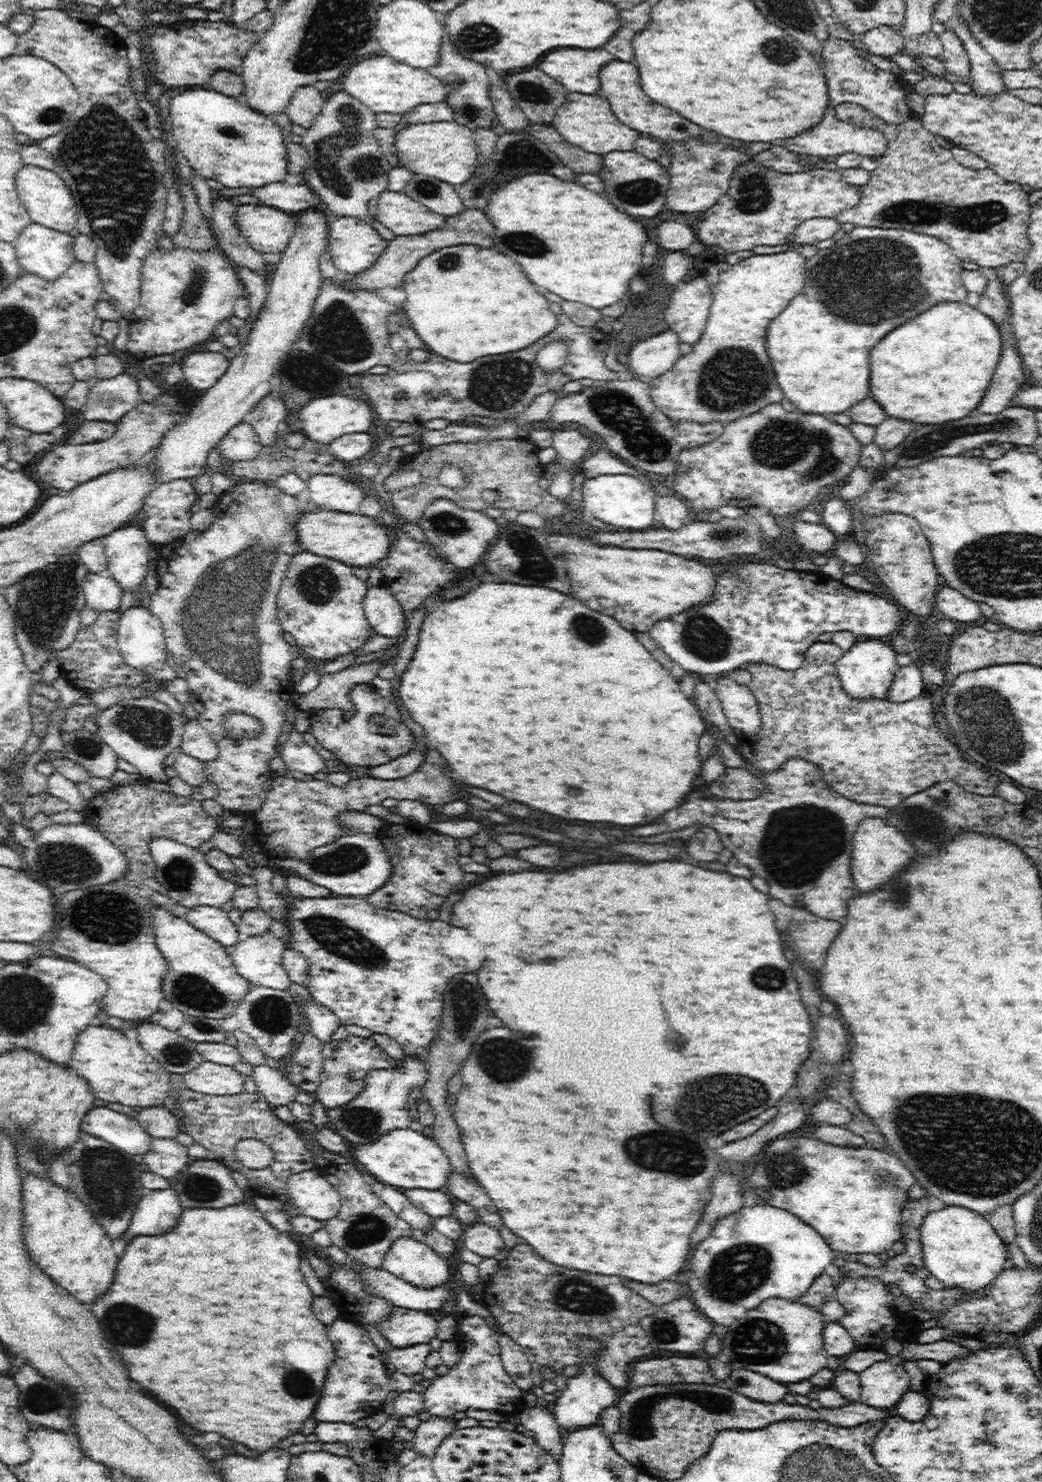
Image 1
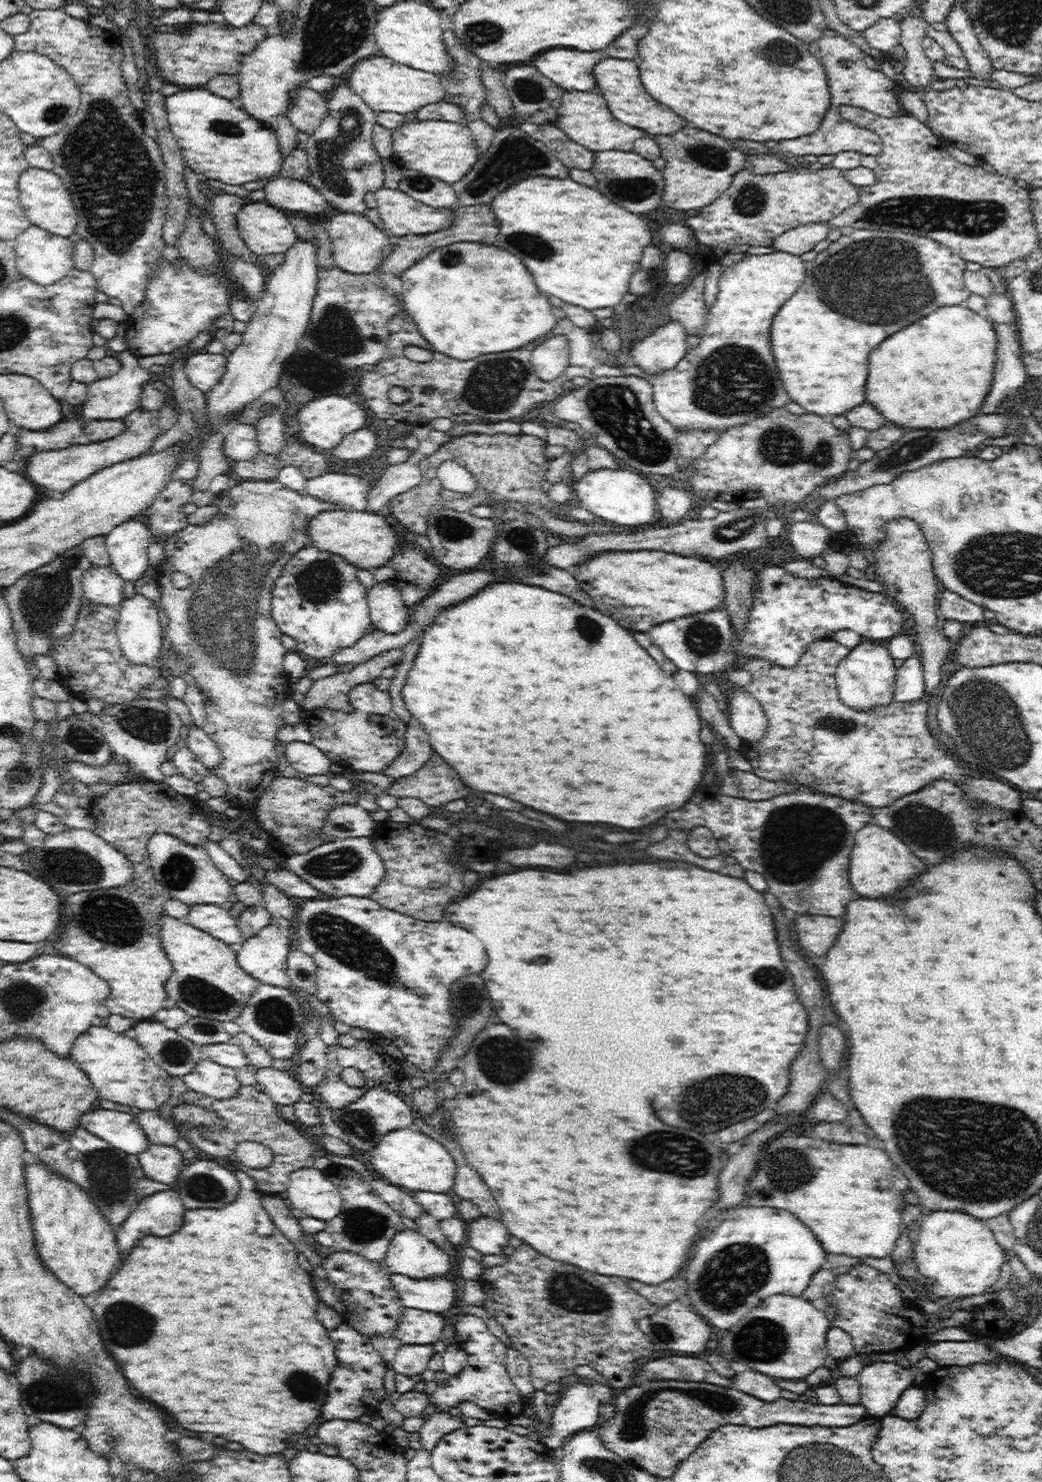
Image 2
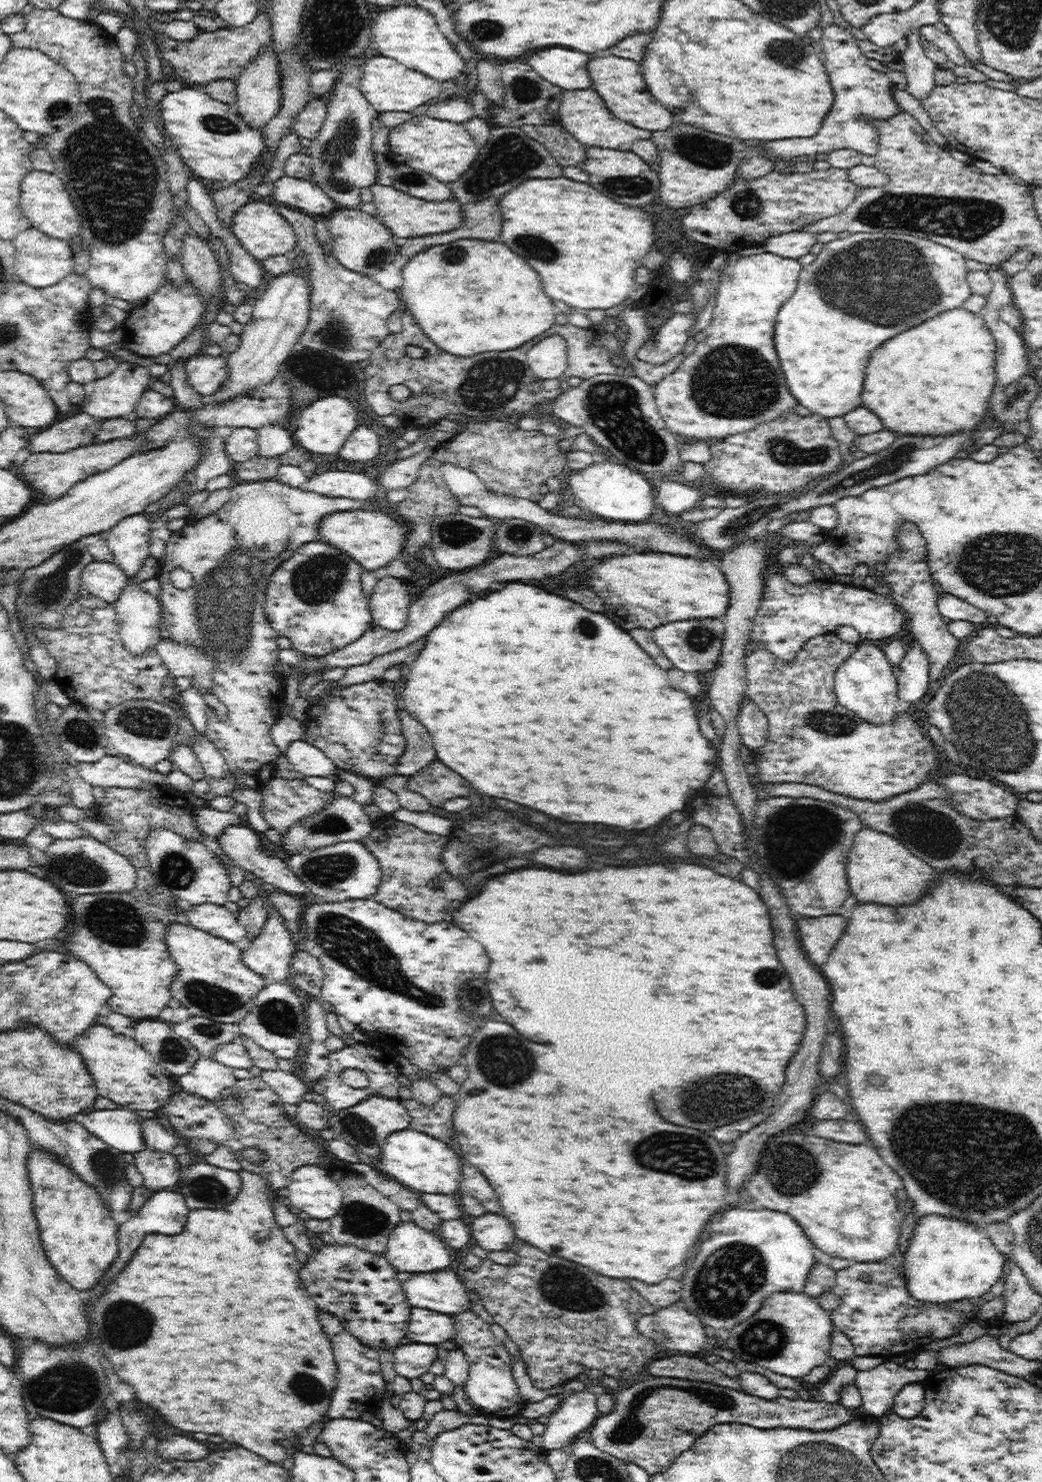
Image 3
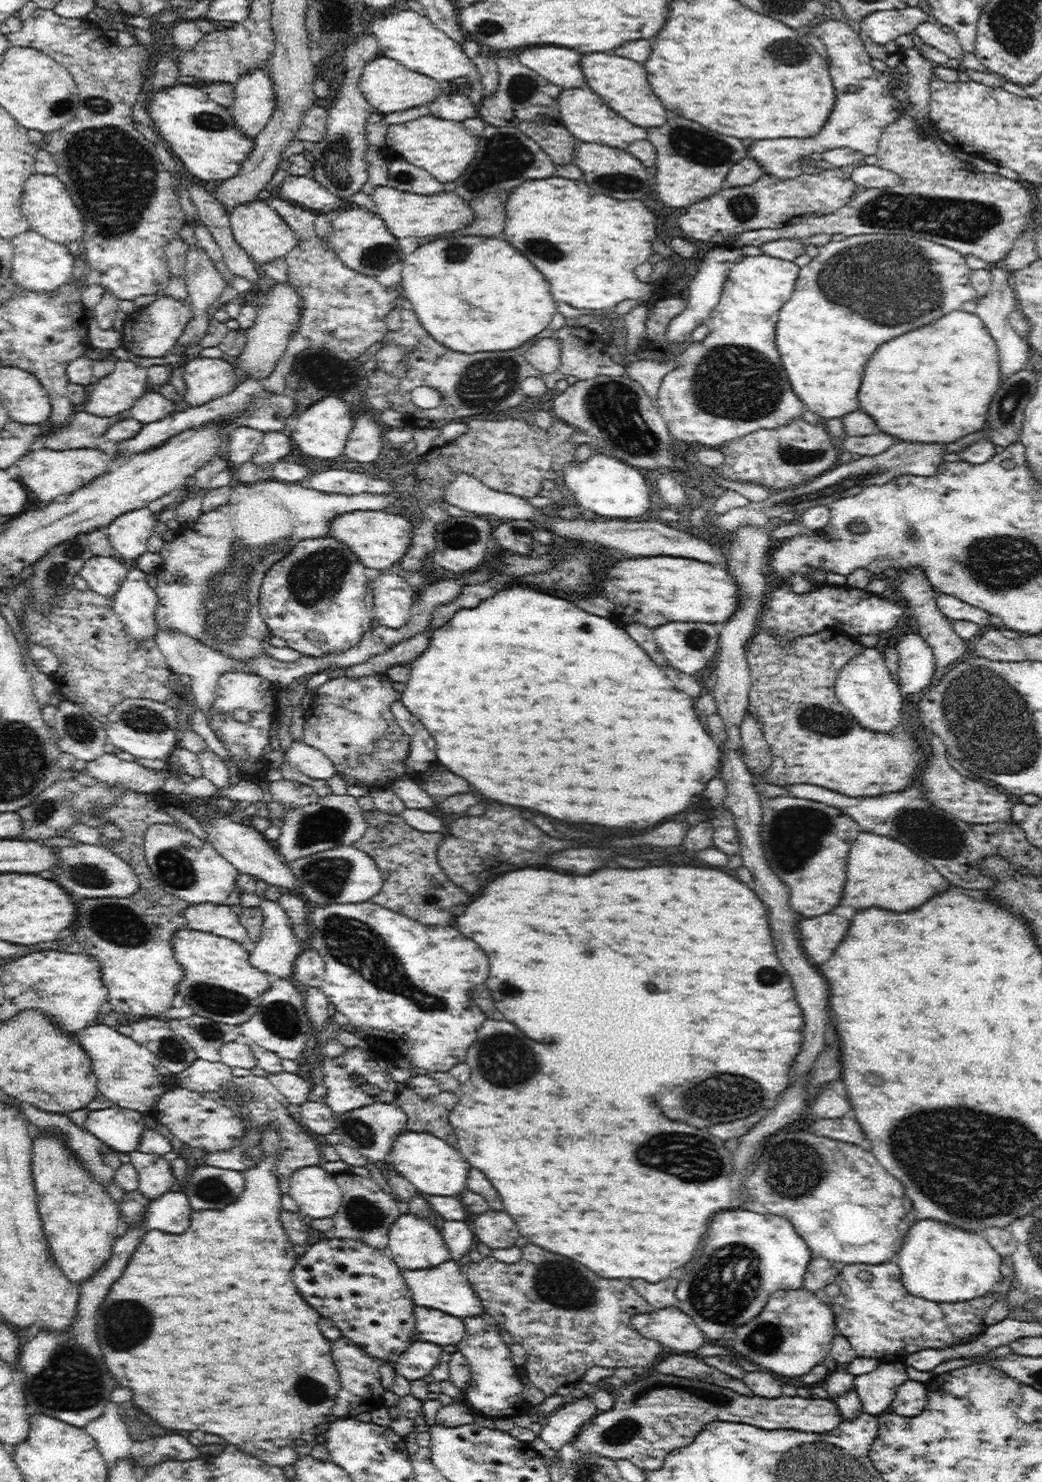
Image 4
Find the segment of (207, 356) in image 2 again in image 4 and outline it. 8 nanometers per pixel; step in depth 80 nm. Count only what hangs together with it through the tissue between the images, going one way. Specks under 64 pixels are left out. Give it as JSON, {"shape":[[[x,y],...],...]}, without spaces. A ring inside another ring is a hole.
{"shape":[[[189,358],[182,366],[187,383],[183,405],[196,406],[228,394],[239,378],[234,365],[222,358]]]}

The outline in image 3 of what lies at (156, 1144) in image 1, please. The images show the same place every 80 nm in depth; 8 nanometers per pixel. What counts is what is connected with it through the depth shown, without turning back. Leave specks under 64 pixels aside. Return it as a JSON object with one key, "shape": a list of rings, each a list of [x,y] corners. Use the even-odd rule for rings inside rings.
{"shape":[[[144,1149],[134,1153],[135,1165],[142,1174],[142,1185],[146,1185],[155,1193],[160,1189],[174,1186],[180,1178],[176,1155],[170,1152],[160,1152],[154,1149]]]}

